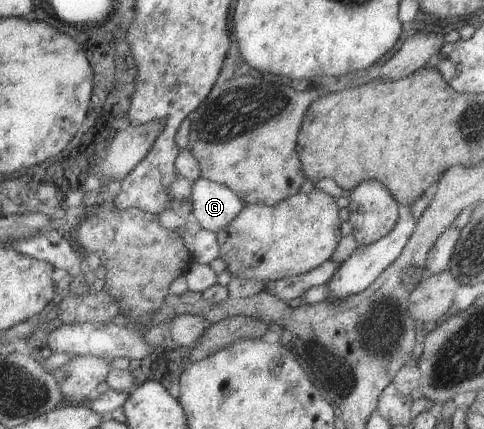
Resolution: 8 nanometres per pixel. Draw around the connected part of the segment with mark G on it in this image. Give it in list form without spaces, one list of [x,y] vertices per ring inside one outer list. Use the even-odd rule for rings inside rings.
[[[203,176],[194,182],[192,203],[194,204],[193,219],[200,223],[201,228],[217,234],[222,228],[231,224],[246,205],[231,187],[206,179]]]

